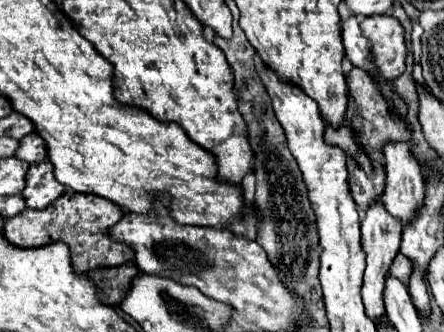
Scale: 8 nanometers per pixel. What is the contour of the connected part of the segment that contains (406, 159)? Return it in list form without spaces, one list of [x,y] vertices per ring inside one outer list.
[[[388,143],[384,147],[384,155],[386,155],[386,189],[382,195],[382,203],[386,211],[402,223],[402,227],[408,227],[418,217],[418,211],[424,205],[426,181],[420,163],[412,157],[410,147],[406,143]]]

